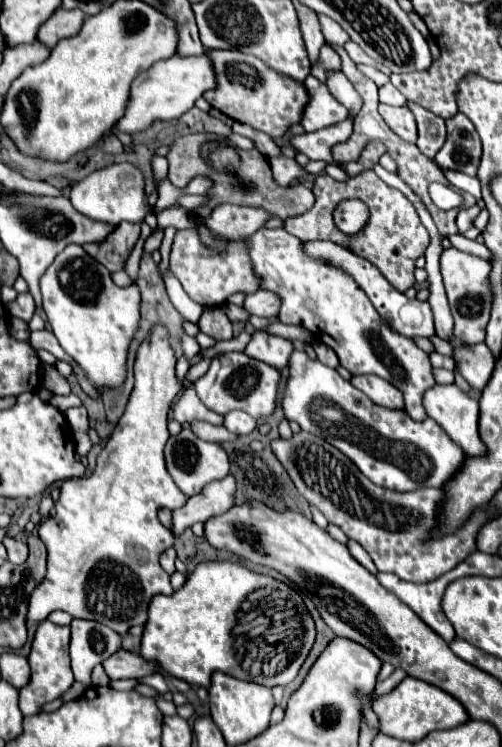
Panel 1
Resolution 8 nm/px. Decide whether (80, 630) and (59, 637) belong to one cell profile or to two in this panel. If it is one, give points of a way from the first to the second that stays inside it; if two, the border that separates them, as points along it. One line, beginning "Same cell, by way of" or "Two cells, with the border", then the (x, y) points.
Two cells, with the border (70, 626), (71, 636), (70, 645), (68, 646), (68, 652), (70, 653), (70, 666), (75, 681)

